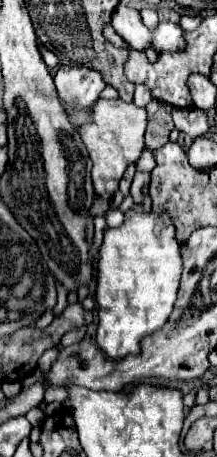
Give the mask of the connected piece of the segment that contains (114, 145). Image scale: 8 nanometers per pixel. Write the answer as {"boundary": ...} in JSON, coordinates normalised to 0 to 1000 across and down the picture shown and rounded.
{"boundary":[[[442,217],[424,230],[424,269],[396,269],[359,282],[406,339],[433,357],[424,365],[424,400],[461,440],[442,440],[410,457],[415,470],[479,470],[507,453],[507,435],[544,414],[544,396],[571,383],[571,370],[599,357],[645,348],[645,317],[664,317],[664,287],[673,287],[673,239],[627,234],[618,225],[571,225],[562,217]]]}

